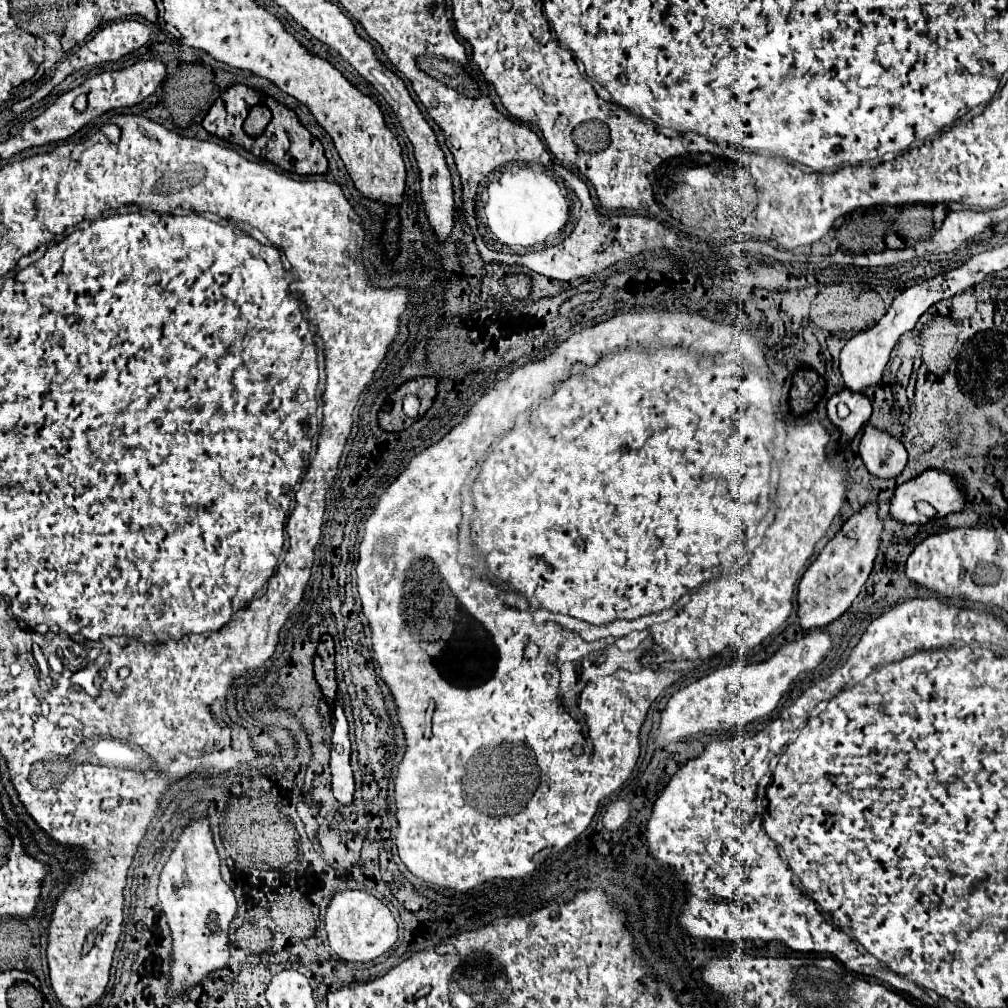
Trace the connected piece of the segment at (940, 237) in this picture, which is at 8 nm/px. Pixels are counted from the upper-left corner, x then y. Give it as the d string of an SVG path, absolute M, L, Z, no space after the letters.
M972 210L952 212L932 238L918 242L918 252L920 254L954 252L960 248L962 242L984 232L990 224L992 224L990 212L972 212Z

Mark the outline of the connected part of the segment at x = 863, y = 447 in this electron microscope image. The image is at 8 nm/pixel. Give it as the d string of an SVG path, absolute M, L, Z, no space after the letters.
M864 424L864 436L860 440L860 456L870 474L878 478L896 478L906 466L906 448L890 432Z

